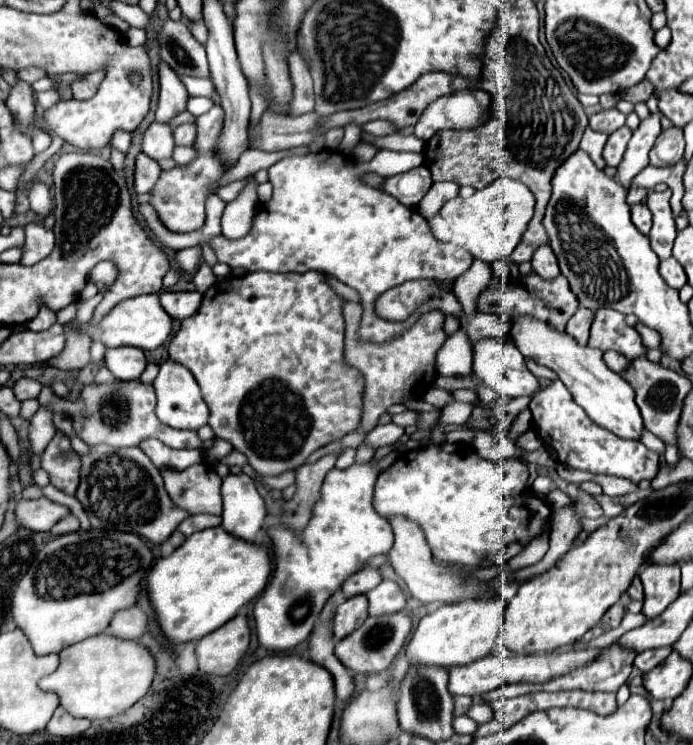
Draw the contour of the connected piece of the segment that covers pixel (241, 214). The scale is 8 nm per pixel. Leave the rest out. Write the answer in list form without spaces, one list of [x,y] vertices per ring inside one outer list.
[[[254,175],[246,177],[246,183],[240,195],[226,205],[222,215],[222,235],[228,239],[244,237],[250,231],[250,223],[254,213],[258,211],[258,195],[256,195],[256,179]]]

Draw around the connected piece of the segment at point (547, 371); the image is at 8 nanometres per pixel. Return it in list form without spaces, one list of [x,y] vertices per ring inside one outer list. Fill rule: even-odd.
[[[526,357],[526,363],[528,363],[528,369],[530,369],[536,377],[540,377],[540,379],[550,379],[550,381],[558,379],[558,375],[556,375],[554,369],[550,369],[550,367],[546,367],[546,365],[540,365],[534,357]]]

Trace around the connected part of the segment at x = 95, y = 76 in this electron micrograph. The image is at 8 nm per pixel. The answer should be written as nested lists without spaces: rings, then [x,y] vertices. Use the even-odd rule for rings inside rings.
[[[96,71],[96,73],[84,75],[82,79],[72,81],[70,87],[72,87],[74,99],[90,99],[90,97],[96,93],[96,89],[98,89],[102,77],[104,77],[104,73],[102,73],[102,71]]]

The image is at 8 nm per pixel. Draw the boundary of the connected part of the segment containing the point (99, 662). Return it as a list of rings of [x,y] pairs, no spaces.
[[[98,635],[74,643],[60,651],[60,665],[54,673],[40,679],[40,689],[56,693],[60,707],[70,715],[84,719],[108,719],[130,709],[142,699],[154,677],[154,659],[146,647],[136,641],[124,641],[110,635]]]

